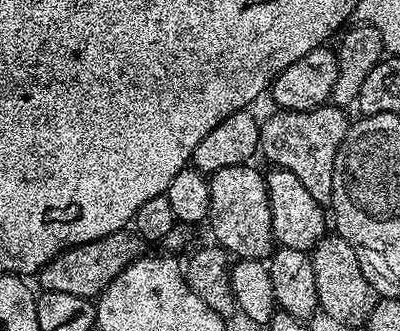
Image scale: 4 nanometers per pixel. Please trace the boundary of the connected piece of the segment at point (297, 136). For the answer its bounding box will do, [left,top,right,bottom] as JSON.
[259,104,350,204]

